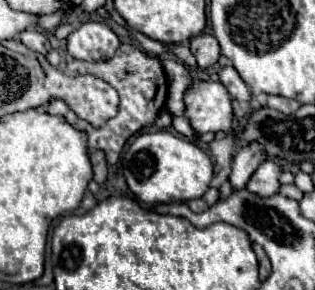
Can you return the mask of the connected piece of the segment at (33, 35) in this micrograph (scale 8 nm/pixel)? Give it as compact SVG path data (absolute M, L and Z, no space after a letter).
M36 28L24 30L22 34L18 34L18 40L20 40L24 46L28 46L30 50L40 52L40 54L48 54L48 50L50 50L48 38L46 38L42 32L38 32Z

